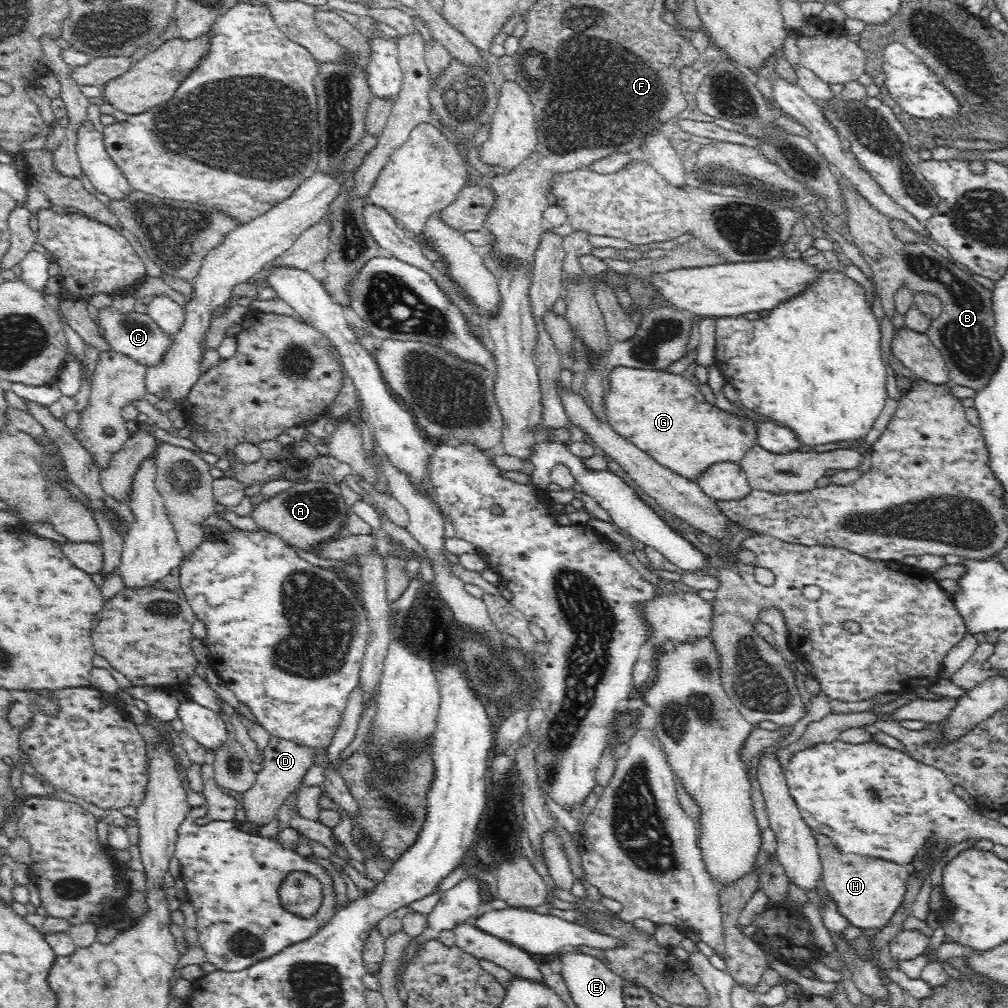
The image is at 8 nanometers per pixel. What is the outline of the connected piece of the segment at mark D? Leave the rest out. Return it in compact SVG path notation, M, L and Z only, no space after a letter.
M270 734L266 746L262 748L262 768L258 772L254 772L255 782L252 787L246 788L246 791L242 792L241 804L243 805L241 806L247 814L246 822L253 826L260 826L272 817L276 817L278 808L292 793L292 790L302 785L303 776L316 760L318 752L320 750L315 747L315 744L304 744Z

